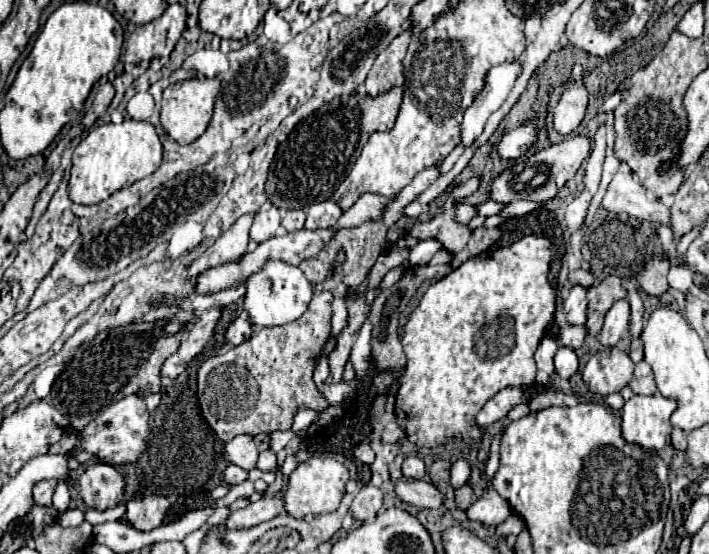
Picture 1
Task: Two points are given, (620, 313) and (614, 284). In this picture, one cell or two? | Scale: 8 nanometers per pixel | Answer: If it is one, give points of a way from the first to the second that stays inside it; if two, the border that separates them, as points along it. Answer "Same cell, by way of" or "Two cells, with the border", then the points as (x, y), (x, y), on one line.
Two cells, with the border (597, 336), (602, 330), (606, 313), (612, 308), (612, 305), (620, 299), (625, 299)

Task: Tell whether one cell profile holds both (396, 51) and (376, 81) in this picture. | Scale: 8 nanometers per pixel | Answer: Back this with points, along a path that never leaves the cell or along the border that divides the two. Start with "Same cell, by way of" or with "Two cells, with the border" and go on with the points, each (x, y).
Same cell, by way of (386, 67)

